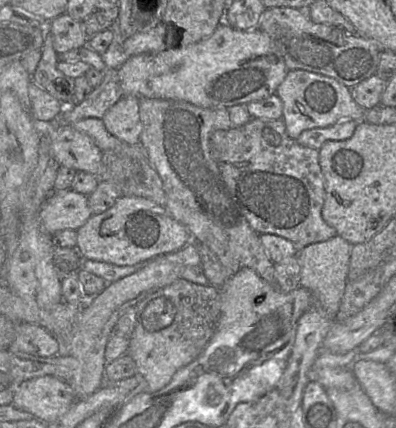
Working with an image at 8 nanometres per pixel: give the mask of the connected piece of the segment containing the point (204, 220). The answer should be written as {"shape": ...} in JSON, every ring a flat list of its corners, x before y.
{"shape":[[139,98,139,117,142,123,140,143,162,180,165,208,170,216,189,230,192,240,207,245,233,274,241,268,251,268,275,284,275,263,267,255,260,234,242,214,211,154,211,135,217,130,232,128,227,108,199,107,172,99]]}

